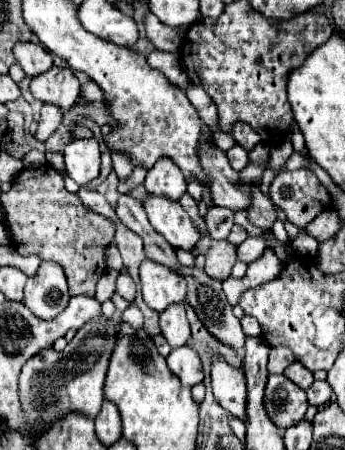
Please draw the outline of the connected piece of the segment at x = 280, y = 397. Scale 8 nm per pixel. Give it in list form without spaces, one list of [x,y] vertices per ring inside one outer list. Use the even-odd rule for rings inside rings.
[[[270,375],[266,385],[266,411],[278,429],[288,429],[304,419],[308,401],[306,391],[298,389],[288,377],[284,375]]]

